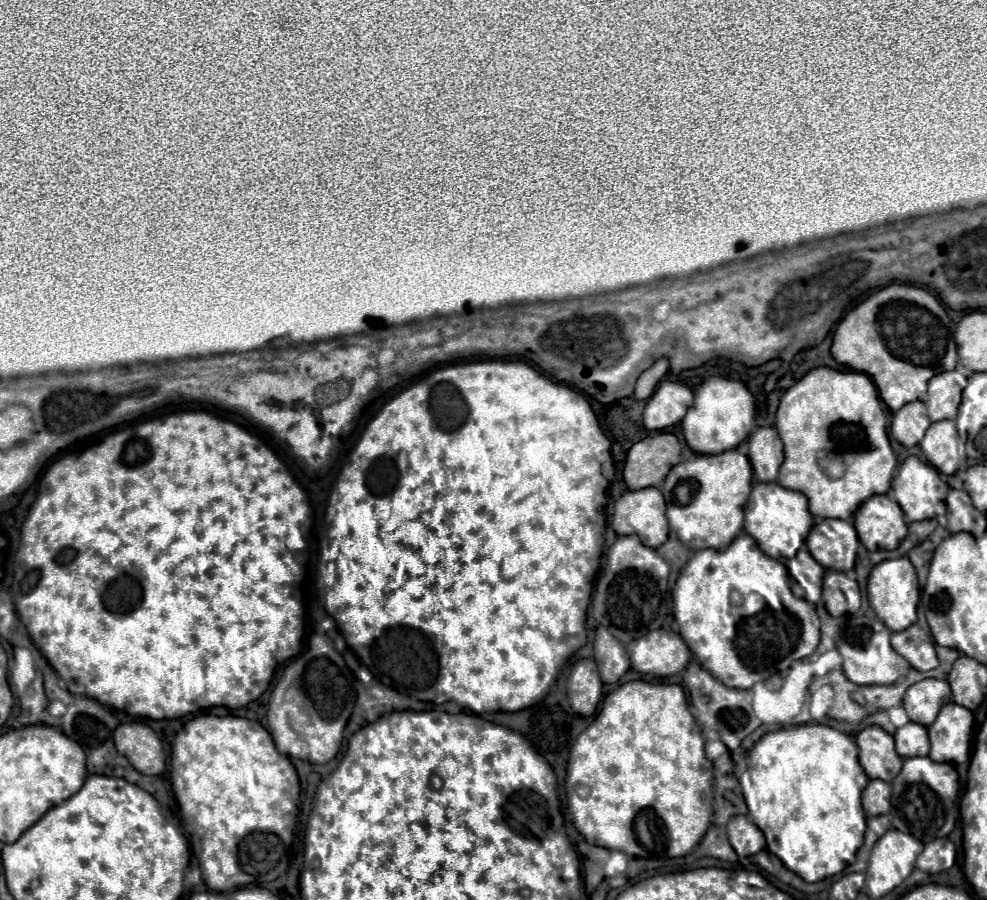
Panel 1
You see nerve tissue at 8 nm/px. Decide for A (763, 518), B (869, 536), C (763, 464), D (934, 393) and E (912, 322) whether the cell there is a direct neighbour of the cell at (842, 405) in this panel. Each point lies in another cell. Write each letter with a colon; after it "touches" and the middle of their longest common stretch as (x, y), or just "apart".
A: touches (799, 492)
B: touches (866, 500)
C: touches (782, 449)
D: apart
E: touches (873, 382)

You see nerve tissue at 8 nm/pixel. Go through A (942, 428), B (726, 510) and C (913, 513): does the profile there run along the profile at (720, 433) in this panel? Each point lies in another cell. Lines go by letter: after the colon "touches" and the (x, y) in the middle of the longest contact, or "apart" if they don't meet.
A: apart
B: touches (717, 453)
C: apart

